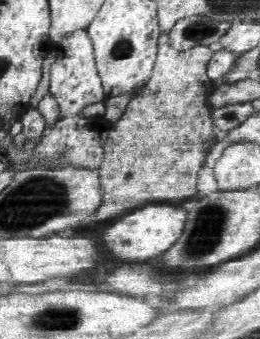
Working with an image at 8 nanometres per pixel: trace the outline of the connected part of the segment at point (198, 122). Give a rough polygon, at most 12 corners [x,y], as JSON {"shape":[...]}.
{"shape":[[160,37],[105,131],[103,220],[184,202],[219,133],[214,51]]}

